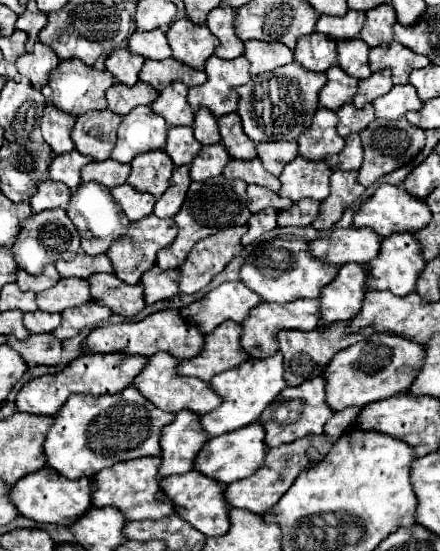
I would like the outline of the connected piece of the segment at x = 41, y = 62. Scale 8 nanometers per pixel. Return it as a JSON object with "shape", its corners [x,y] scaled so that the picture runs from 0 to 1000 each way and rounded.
{"shape":[[[80,78],[70,96],[52,96],[39,107],[39,125],[57,143],[66,143],[66,151],[75,158],[93,162],[107,154],[107,140],[111,140],[116,125],[125,125],[130,114],[134,114],[134,107],[111,82]]]}

